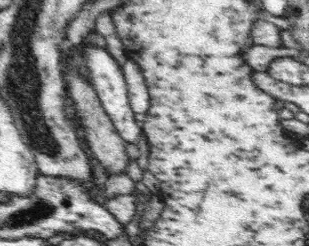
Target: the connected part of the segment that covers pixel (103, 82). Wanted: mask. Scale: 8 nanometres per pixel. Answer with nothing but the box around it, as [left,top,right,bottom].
[80,42,142,145]

